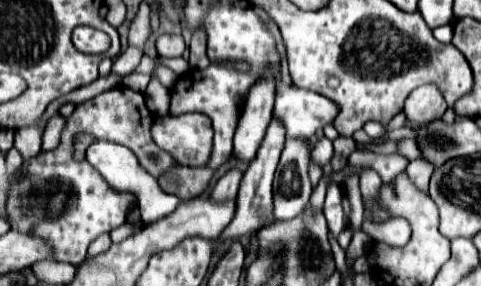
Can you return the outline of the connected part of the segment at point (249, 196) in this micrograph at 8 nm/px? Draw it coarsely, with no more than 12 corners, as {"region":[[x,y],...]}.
{"region":[[267,127],[263,147],[241,179],[233,221],[213,241],[271,225],[273,175],[285,147],[283,127]]}

